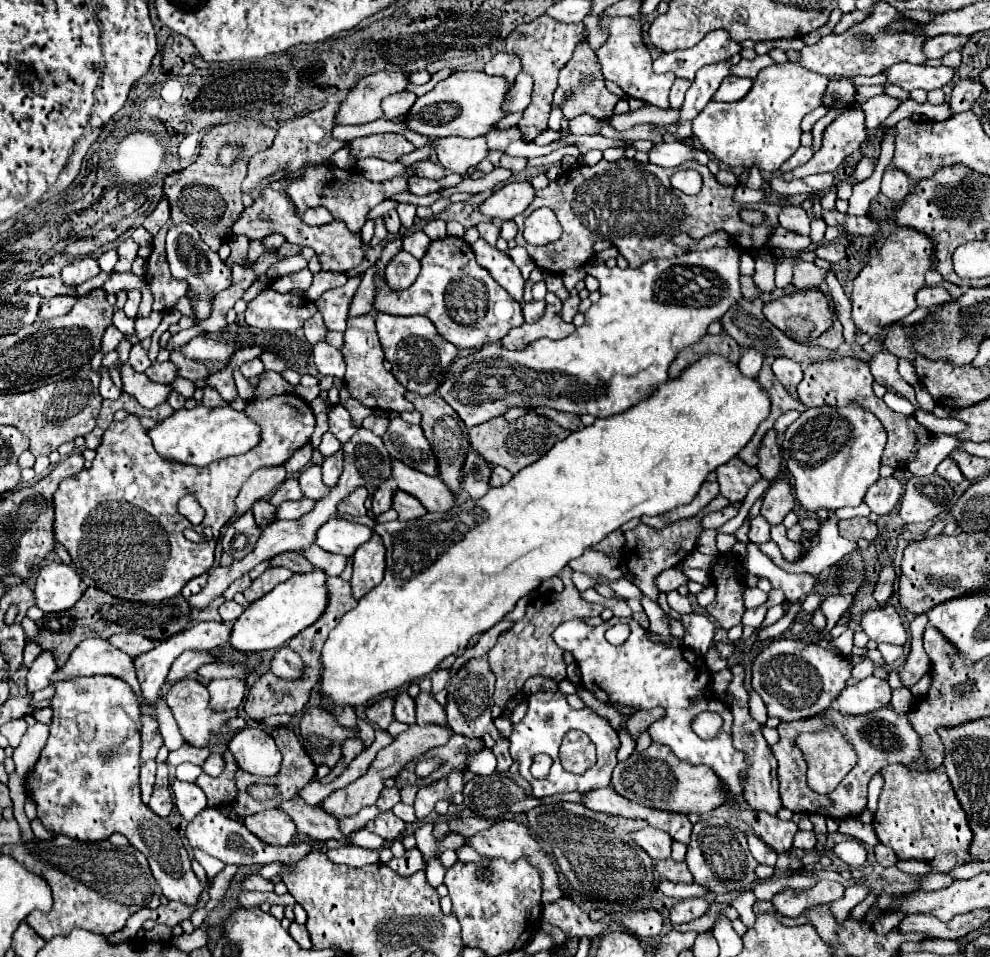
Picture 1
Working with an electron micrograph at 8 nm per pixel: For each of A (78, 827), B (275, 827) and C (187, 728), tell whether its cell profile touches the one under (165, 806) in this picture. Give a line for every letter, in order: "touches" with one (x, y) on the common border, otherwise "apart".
A: touches (155, 812)
B: apart
C: apart

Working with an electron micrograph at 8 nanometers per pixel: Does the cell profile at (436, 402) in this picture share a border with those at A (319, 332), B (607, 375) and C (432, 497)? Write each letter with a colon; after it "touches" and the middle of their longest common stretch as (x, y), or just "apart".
A: apart
B: touches (452, 409)
C: touches (447, 486)

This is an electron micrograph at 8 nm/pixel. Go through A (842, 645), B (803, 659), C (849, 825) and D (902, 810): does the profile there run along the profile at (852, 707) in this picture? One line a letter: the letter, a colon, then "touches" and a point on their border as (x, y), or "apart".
A: apart
B: touches (835, 697)
C: apart
D: apart

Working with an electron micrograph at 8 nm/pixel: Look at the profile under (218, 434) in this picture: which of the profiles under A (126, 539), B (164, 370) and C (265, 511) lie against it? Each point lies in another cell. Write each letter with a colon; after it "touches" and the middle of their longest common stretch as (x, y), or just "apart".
A: touches (214, 460)
B: apart
C: apart

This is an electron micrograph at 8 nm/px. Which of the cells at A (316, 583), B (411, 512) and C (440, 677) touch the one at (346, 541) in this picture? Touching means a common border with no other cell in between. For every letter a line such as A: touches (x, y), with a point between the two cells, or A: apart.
A: apart
B: apart
C: apart

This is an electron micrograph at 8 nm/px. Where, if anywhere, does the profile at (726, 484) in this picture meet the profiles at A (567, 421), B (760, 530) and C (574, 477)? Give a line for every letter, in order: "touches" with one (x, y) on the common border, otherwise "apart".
A: apart
B: apart
C: touches (725, 462)

